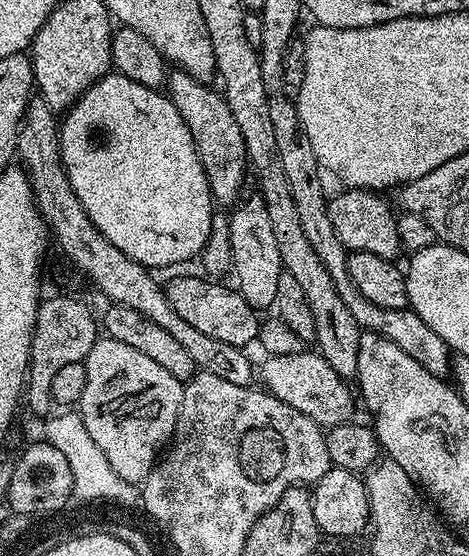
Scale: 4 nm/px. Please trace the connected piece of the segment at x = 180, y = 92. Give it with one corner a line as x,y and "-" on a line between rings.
172,68
167,74
165,93
170,97
173,107
177,107
181,119
185,119
189,135
193,135
193,143
207,176
214,204
231,207
240,200
244,192
243,169
245,173
245,166
248,164
245,139
241,139
241,127
237,127
237,119
233,119
233,111
229,111
222,92
218,88
210,89
211,87
210,84
193,79
193,75
189,75
184,69

